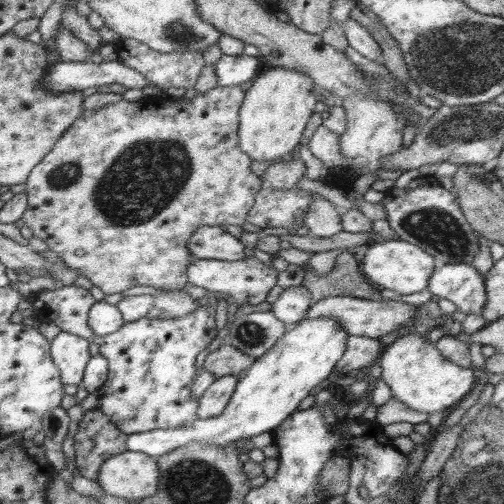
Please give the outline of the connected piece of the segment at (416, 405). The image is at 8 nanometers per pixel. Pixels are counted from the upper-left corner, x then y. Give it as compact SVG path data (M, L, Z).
M418 332L385 342L378 362L382 368L381 378L390 387L394 398L412 410L429 415L449 413L478 382L474 368L464 368L446 360L435 344Z

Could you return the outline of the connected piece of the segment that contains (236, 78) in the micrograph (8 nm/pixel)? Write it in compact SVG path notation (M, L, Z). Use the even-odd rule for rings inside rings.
M223 54L214 65L217 86L240 87L242 82L253 80L260 73L260 66L261 63L255 56Z

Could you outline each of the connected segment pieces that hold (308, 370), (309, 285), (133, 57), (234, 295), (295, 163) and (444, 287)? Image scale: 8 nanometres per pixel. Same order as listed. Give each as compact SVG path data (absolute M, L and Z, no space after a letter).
M337 318L303 319L287 331L262 356L246 369L246 376L238 379L236 388L226 404L224 412L216 418L198 418L180 428L150 430L127 435L127 451L160 457L180 446L198 441L211 446L225 446L230 441L241 438L249 440L266 431L272 431L282 424L284 419L297 410L310 390L319 387L334 370L334 366L346 352L348 331L340 325Z
M347 251L337 257L333 269L324 276L316 274L310 263L303 268L308 280L304 286L311 292L313 303L324 298L344 295L365 300L382 300L380 290L374 288L372 282L360 273L358 262Z
M121 37L116 43L117 61L136 72L140 72L148 82L164 91L172 86L190 89L199 79L200 72L204 68L204 58L200 52L158 52L148 45L133 38Z
M245 256L236 261L208 260L196 258L190 263L186 274L188 281L194 286L206 288L211 295L216 292L224 295L225 300L233 310L236 307L258 305L266 301L266 296L277 284L279 271L272 265L264 264L256 257Z
M295 157L288 162L272 161L270 167L266 170L263 180L263 187L270 189L294 189L296 183L305 176L305 163Z
M444 264L434 268L428 280L428 290L438 296L438 299L446 299L456 305L458 311L466 315L482 315L487 304L485 277L470 264Z

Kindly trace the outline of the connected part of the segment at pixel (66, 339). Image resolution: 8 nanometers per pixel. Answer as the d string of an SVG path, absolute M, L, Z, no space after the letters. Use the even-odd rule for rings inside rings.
M60 331L50 342L50 354L58 367L63 385L78 386L84 378L84 370L90 360L89 341L86 338Z

